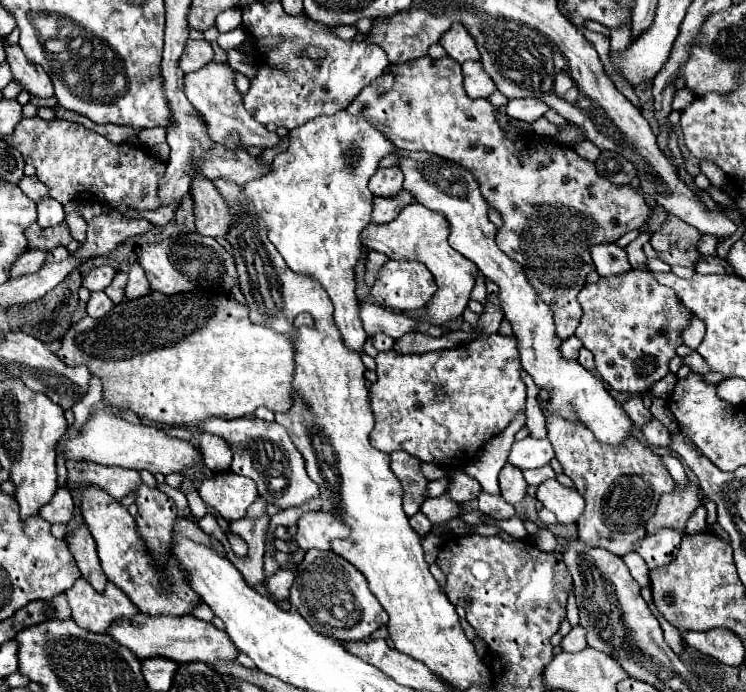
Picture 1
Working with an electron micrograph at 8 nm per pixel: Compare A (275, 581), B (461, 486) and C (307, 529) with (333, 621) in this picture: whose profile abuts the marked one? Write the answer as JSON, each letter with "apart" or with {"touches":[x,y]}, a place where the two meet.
{"A":{"touches":[291,585]},"B":"apart","C":{"touches":[318,549]}}

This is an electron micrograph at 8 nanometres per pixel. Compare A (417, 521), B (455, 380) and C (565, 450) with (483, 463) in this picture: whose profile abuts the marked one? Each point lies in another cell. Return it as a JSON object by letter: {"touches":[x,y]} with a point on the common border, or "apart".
{"A":"apart","B":{"touches":[492,437]},"C":"apart"}

